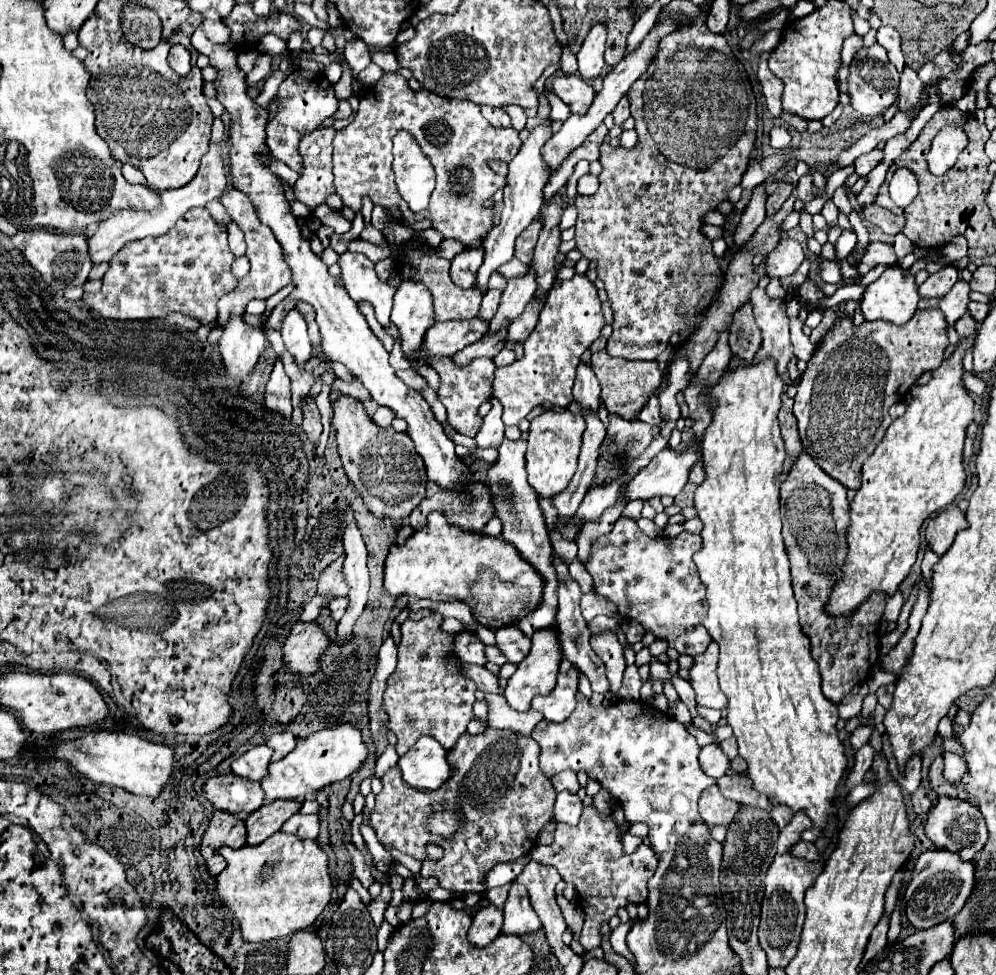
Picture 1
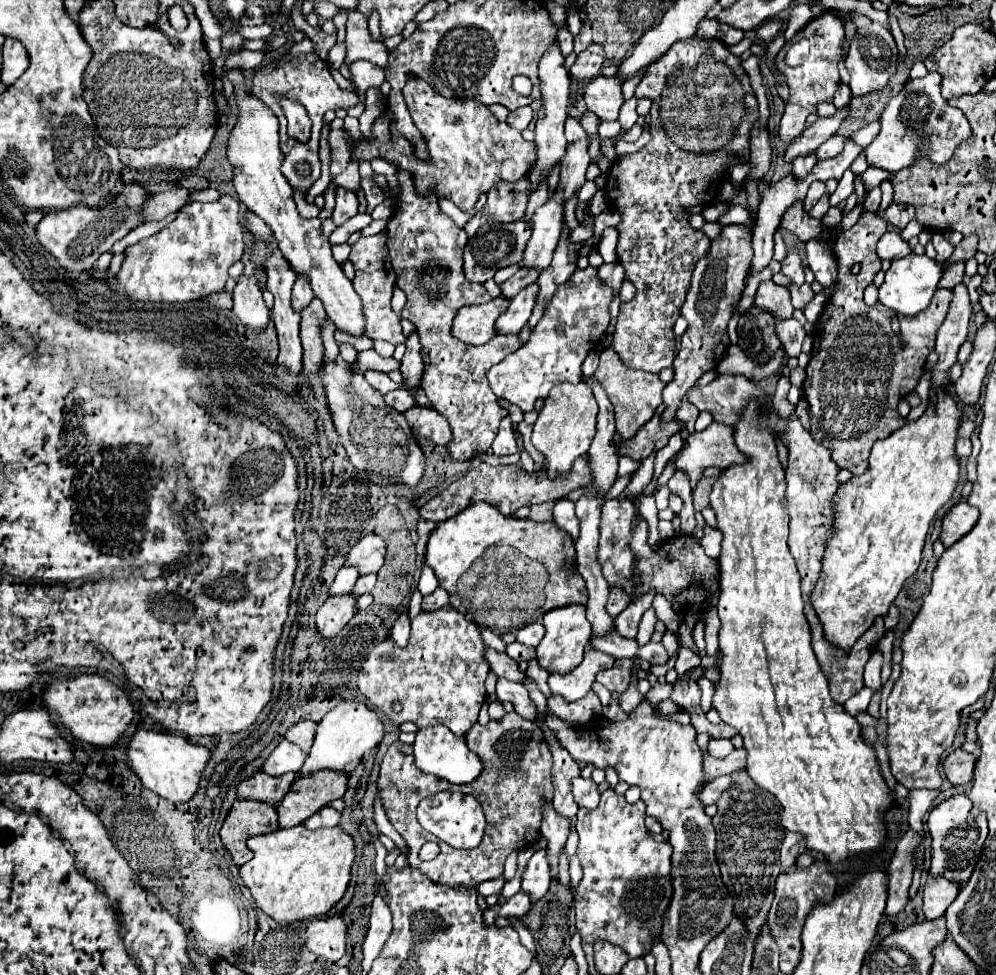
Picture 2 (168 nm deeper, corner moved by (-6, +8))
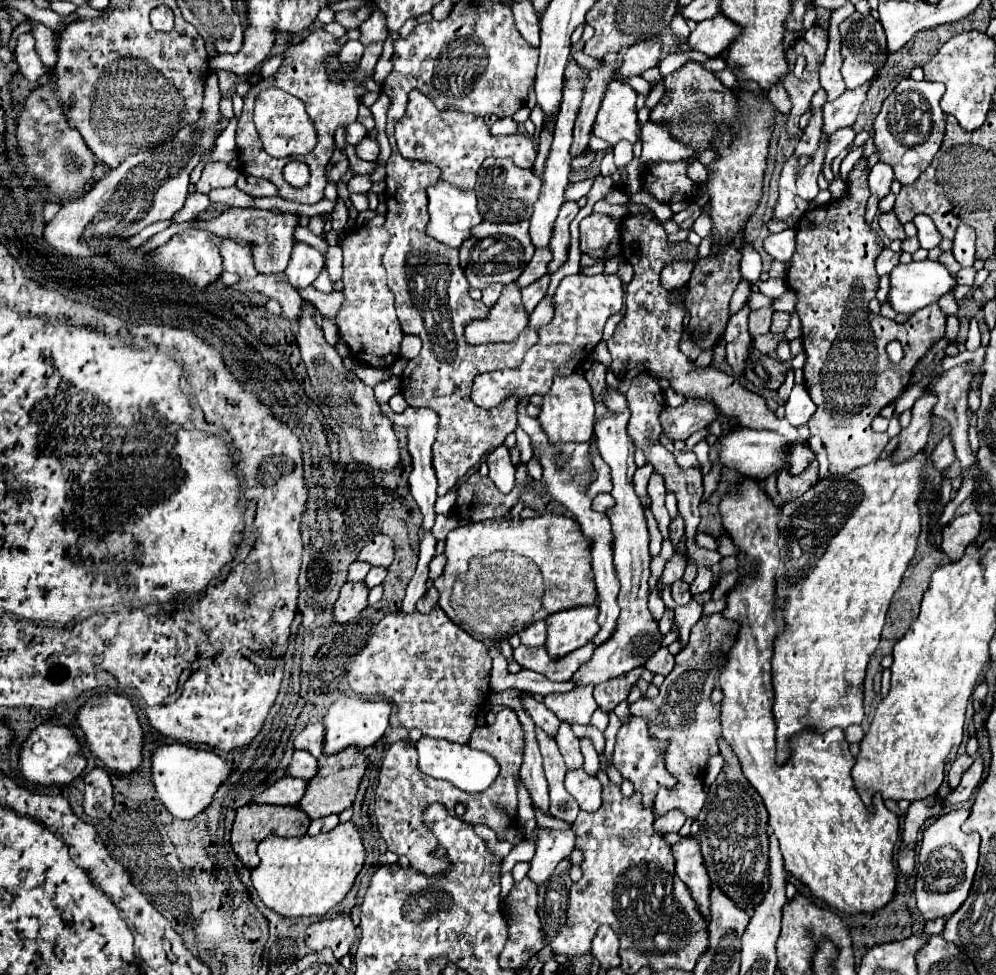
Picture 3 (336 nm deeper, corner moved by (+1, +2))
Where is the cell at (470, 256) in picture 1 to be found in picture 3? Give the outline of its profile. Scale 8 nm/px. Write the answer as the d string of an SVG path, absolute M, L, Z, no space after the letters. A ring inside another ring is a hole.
M518 221L518 223L480 223L474 227L474 233L464 245L460 247L460 267L474 289L486 289L492 283L502 283L508 285L526 267L526 263L532 259L534 247L530 243L528 235L528 221Z

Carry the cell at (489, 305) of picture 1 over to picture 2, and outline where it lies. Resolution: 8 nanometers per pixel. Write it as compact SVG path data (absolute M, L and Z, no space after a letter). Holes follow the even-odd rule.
M521 267L511 279L507 279L503 285L501 285L501 293L507 297L507 299L513 299L515 293L519 293L523 287L535 283L539 277L537 269L529 269L529 267Z

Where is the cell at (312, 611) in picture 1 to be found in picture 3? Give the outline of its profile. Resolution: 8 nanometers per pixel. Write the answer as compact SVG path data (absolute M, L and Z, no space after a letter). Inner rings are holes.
M354 561L354 563L350 565L350 569L348 569L348 577L346 577L346 581L352 581L352 583L362 581L362 579L366 577L366 573L368 573L368 571L370 571L370 565L368 565L368 563Z

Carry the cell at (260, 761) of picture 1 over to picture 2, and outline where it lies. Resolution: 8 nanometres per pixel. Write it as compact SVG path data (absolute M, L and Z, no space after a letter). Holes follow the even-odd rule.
M281 741L275 751L269 755L269 759L263 765L263 771L269 775L283 775L283 773L297 773L297 769L301 769L301 765L305 763L307 753L303 753L297 745L289 743L289 741Z

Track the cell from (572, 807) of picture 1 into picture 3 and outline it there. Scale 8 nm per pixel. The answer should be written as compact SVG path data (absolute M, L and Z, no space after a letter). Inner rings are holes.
M584 769L566 773L566 791L578 801L582 811L596 811L602 803L602 787L596 777L586 775Z

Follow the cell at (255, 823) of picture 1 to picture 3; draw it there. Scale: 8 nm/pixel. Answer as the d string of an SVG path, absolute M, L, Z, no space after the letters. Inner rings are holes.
M342 751L338 755L324 755L318 759L318 773L314 779L308 781L308 787L302 795L302 799L298 801L298 809L306 811L306 815L310 815L310 819L320 819L332 813L340 813L346 807L352 805L354 795L358 791L358 783L364 775L366 769L366 757L362 751Z

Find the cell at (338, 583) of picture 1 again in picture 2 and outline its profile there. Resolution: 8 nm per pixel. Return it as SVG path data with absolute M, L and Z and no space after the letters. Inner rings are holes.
M367 535L363 537L349 553L347 563L345 565L353 565L357 567L359 575L367 575L367 573L377 573L381 569L381 565L385 563L385 541L379 535Z

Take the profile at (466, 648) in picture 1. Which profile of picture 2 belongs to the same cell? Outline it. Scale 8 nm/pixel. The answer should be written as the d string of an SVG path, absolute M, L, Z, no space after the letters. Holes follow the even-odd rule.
M487 649L485 651L485 659L489 661L491 665L491 671L497 673L499 677L505 677L509 681L517 681L517 683L525 683L525 673L519 671L519 665L517 661L513 661L509 655L505 653L497 653L493 649Z

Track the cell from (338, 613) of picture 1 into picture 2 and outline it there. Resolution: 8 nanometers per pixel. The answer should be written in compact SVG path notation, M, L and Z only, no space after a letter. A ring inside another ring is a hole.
M371 573L371 575L361 575L357 585L353 587L353 593L355 595L365 595L365 593L371 593L371 589L375 587L375 581L377 581L377 575Z

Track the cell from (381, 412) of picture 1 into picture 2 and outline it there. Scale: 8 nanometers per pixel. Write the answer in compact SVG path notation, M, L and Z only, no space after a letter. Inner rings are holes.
M395 389L395 391L391 391L391 393L385 395L385 403L389 407L397 409L399 413L405 413L407 409L411 409L413 407L413 401L415 399L411 397L411 393L407 389Z

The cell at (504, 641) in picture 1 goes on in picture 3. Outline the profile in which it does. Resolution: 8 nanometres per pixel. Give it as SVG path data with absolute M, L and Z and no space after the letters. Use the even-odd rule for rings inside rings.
M544 621L532 623L524 631L520 631L518 635L520 635L522 645L526 645L526 647L540 647L546 641L546 623Z

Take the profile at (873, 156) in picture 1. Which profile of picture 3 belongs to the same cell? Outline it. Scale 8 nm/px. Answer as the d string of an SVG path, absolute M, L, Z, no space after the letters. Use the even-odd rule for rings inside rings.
M902 79L894 91L884 99L880 113L874 119L874 147L882 163L894 169L894 177L902 185L910 185L918 175L932 163L944 139L944 111L940 109L940 99L944 95L944 85L934 81L914 81Z

